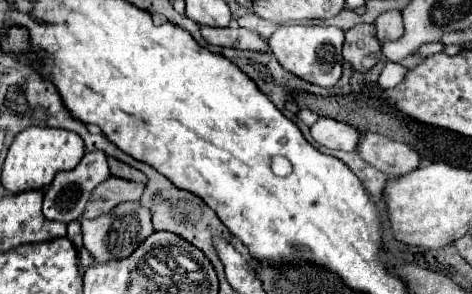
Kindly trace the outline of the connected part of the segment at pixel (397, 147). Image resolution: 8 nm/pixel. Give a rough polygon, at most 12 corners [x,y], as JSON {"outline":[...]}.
{"outline":[[378,133],[362,135],[358,153],[388,177],[420,165],[412,147]]}

